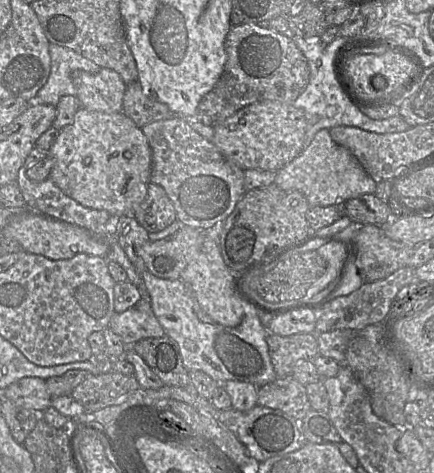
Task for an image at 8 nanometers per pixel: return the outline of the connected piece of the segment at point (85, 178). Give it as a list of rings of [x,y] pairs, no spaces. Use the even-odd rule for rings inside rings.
[[[80,107],[73,122],[60,130],[48,153],[54,159],[49,178],[84,207],[127,216],[146,197],[152,168],[151,148],[142,129],[122,111],[105,113]]]

